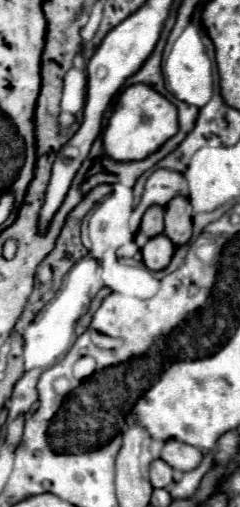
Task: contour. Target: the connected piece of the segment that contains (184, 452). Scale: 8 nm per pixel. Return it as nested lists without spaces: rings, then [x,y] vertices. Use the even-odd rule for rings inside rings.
[[[170,439],[164,443],[164,449],[162,449],[162,455],[160,455],[170,467],[174,467],[176,471],[190,471],[190,469],[196,469],[202,461],[202,451],[192,447],[192,445],[186,445],[182,441],[176,441],[176,439]]]

